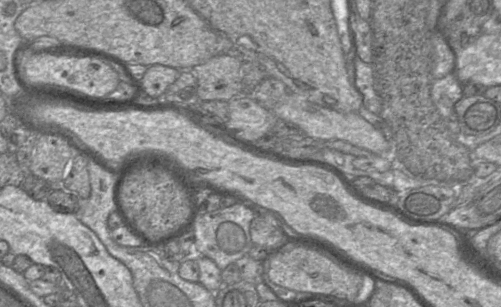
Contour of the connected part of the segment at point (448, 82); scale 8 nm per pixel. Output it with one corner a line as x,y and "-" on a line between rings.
454,71
440,79
433,80
430,93
433,103
443,119
454,114
456,103
463,98
462,84

